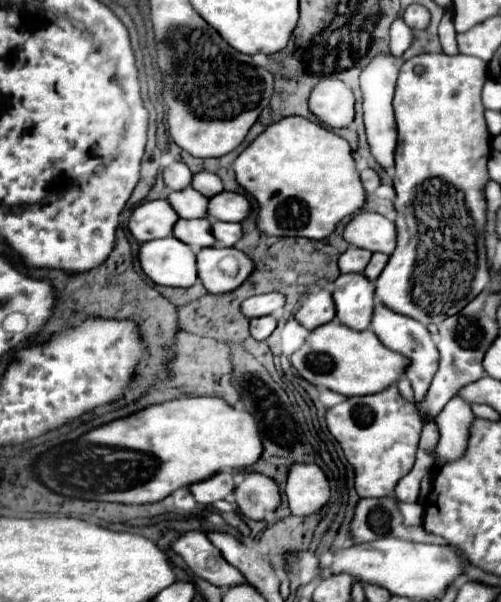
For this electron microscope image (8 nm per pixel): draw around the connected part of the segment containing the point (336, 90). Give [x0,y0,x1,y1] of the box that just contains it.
[309,77,355,127]

